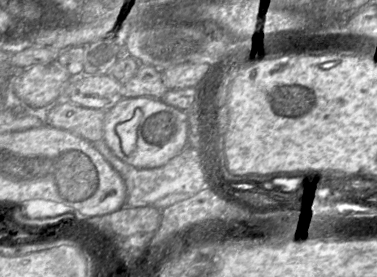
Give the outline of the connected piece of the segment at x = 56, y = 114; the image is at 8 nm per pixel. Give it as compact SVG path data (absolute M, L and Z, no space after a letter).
M66 102L51 109L44 124L70 131L93 143L103 140L105 112Z

